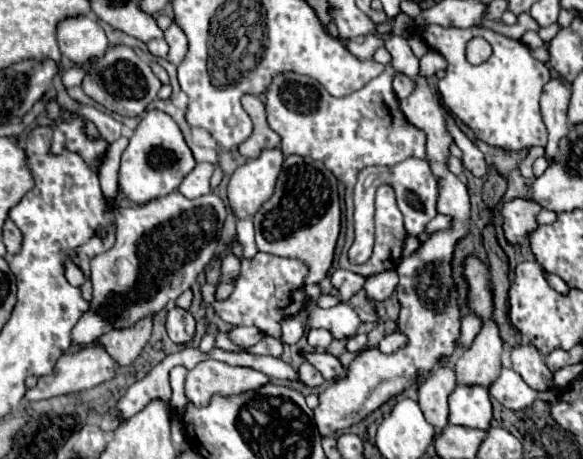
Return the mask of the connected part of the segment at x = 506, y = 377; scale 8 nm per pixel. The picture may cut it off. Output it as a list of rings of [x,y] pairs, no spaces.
[[[502,369],[500,377],[490,385],[490,395],[498,399],[506,409],[522,411],[530,407],[536,399],[547,403],[556,403],[558,394],[552,390],[537,392],[526,385],[526,381],[514,369]]]

